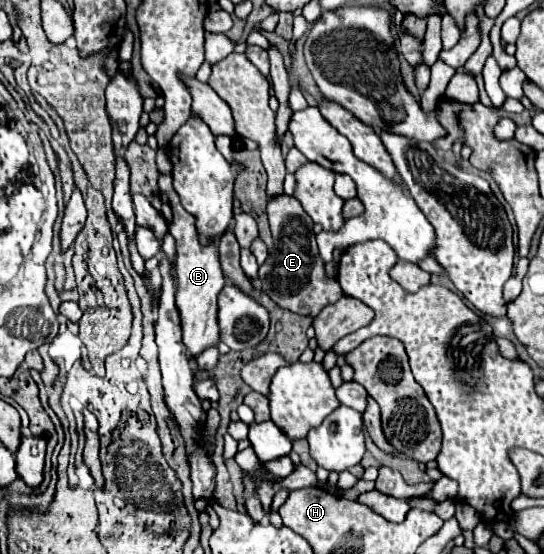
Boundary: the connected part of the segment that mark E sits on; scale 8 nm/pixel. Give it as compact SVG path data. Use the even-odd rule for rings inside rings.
M280 196L278 200L268 202L270 230L274 238L274 248L270 256L258 270L258 278L250 280L252 284L260 282L260 290L266 292L280 308L290 310L302 316L316 316L324 306L334 304L340 296L340 284L334 278L326 276L324 260L318 254L316 238L312 232L312 218L304 212L300 202L294 196Z

